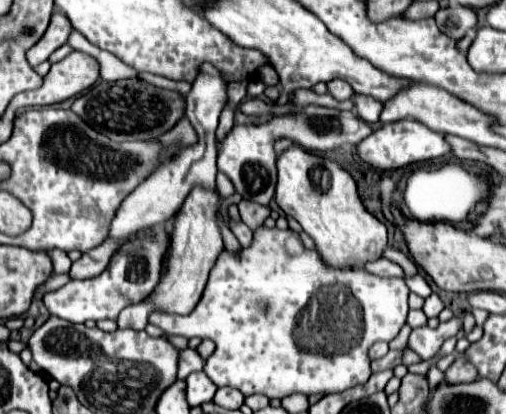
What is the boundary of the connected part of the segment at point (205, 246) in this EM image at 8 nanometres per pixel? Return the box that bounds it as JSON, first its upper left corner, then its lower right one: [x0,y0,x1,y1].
[117,187,223,329]

